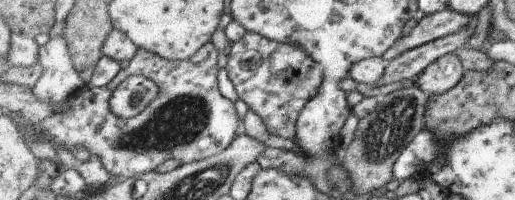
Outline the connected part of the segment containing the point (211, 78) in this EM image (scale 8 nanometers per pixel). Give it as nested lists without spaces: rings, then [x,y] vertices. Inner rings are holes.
[[[211,40],[195,57],[182,61],[163,59],[148,51],[139,50],[128,67],[120,69],[118,76],[107,87],[90,88],[86,85],[72,99],[73,107],[68,112],[32,125],[28,137],[38,137],[52,144],[54,149],[64,147],[68,152],[76,151],[80,147],[85,148],[90,155],[100,158],[103,167],[111,177],[122,176],[126,180],[138,179],[146,173],[154,172],[156,167],[160,167],[168,159],[188,164],[220,155],[235,140],[240,122],[243,121],[238,117],[236,105],[224,96],[218,87],[219,69],[218,51]],[[132,76],[143,76],[154,81],[159,88],[159,95],[143,113],[132,118],[122,118],[116,116],[111,109],[111,100],[117,88]]]

